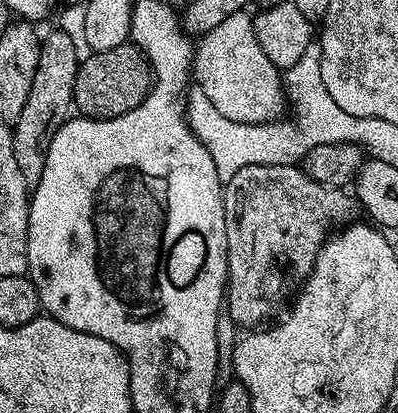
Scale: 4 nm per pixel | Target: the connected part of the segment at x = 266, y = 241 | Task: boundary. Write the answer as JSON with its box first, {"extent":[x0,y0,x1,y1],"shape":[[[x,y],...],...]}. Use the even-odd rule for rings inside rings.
{"extent":[223,164,355,330],"shape":[[[256,164],[256,165],[255,165],[255,166],[243,166],[243,170],[239,170],[239,174],[235,174],[235,175],[234,175],[234,176],[233,176],[233,177],[231,177],[231,178],[230,178],[230,180],[226,180],[226,181],[224,181],[224,184],[223,184],[223,195],[224,195],[224,198],[225,198],[225,225],[226,225],[226,226],[227,226],[227,270],[228,270],[228,271],[229,271],[229,278],[228,278],[228,281],[227,281],[227,283],[226,283],[226,285],[225,285],[225,298],[224,298],[224,301],[223,301],[223,304],[224,304],[224,307],[225,307],[225,308],[226,308],[226,309],[227,309],[227,316],[228,316],[228,319],[229,319],[229,316],[230,316],[230,318],[231,318],[231,319],[233,319],[233,320],[234,320],[234,322],[235,322],[235,323],[237,323],[237,324],[238,324],[238,326],[239,326],[239,327],[241,327],[241,328],[245,328],[245,329],[241,329],[241,330],[257,330],[257,329],[260,329],[260,328],[261,328],[261,327],[262,327],[262,325],[264,325],[264,324],[265,324],[265,323],[266,323],[266,322],[269,322],[269,321],[265,321],[265,322],[264,322],[264,320],[269,320],[269,319],[271,319],[271,318],[272,318],[272,316],[273,316],[273,311],[275,311],[275,310],[276,310],[276,308],[277,308],[277,307],[279,307],[279,306],[280,306],[280,304],[281,304],[281,299],[283,299],[283,298],[284,298],[284,296],[285,296],[285,287],[287,287],[287,286],[288,286],[288,284],[289,284],[289,279],[291,279],[291,278],[292,278],[292,276],[293,276],[293,264],[294,264],[294,266],[295,266],[295,267],[297,267],[297,268],[305,268],[305,269],[304,269],[304,270],[309,270],[309,269],[312,269],[312,267],[313,267],[313,264],[314,264],[314,262],[315,262],[315,261],[316,261],[316,260],[317,260],[317,254],[318,254],[318,252],[320,252],[320,250],[321,250],[321,246],[322,246],[322,244],[324,244],[324,243],[325,243],[325,241],[326,241],[326,239],[327,239],[327,237],[328,237],[328,236],[329,236],[329,235],[330,235],[330,232],[331,232],[331,229],[332,229],[332,228],[333,228],[333,227],[334,227],[334,226],[345,226],[345,225],[348,225],[348,224],[349,224],[349,223],[350,223],[350,221],[352,221],[352,220],[353,220],[353,219],[354,219],[354,216],[353,216],[353,204],[354,204],[354,208],[355,208],[355,200],[354,200],[354,197],[353,197],[353,196],[352,196],[352,195],[350,195],[350,193],[349,193],[349,196],[350,196],[350,197],[349,197],[349,196],[348,196],[348,194],[347,194],[347,193],[348,193],[348,191],[346,191],[346,189],[345,189],[345,188],[328,188],[328,187],[327,187],[327,186],[323,186],[323,185],[322,185],[322,184],[320,184],[320,183],[319,183],[319,182],[315,182],[315,181],[314,181],[314,180],[313,180],[313,179],[312,179],[312,178],[311,178],[311,177],[310,177],[310,176],[308,176],[308,174],[306,174],[306,173],[305,173],[305,171],[303,171],[303,170],[302,170],[302,169],[301,169],[301,168],[300,168],[300,167],[298,167],[298,165],[297,165],[297,164]]]}

